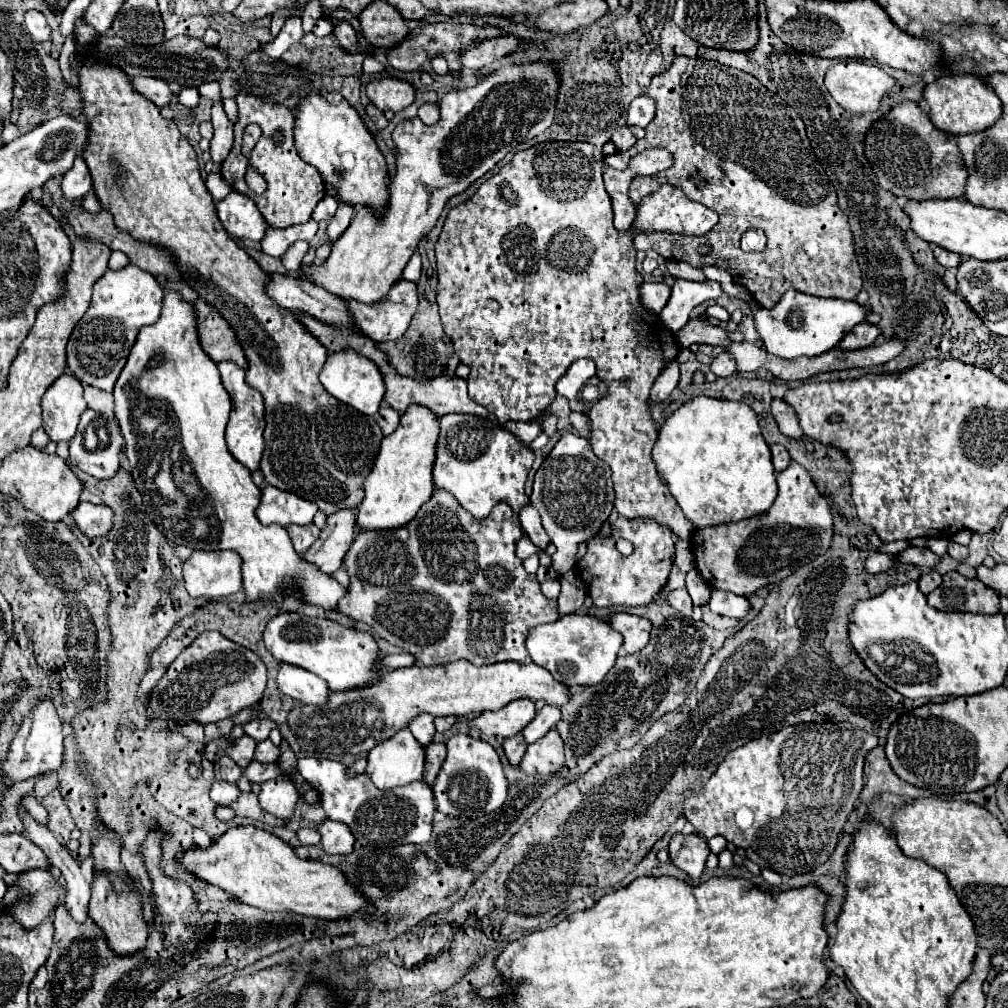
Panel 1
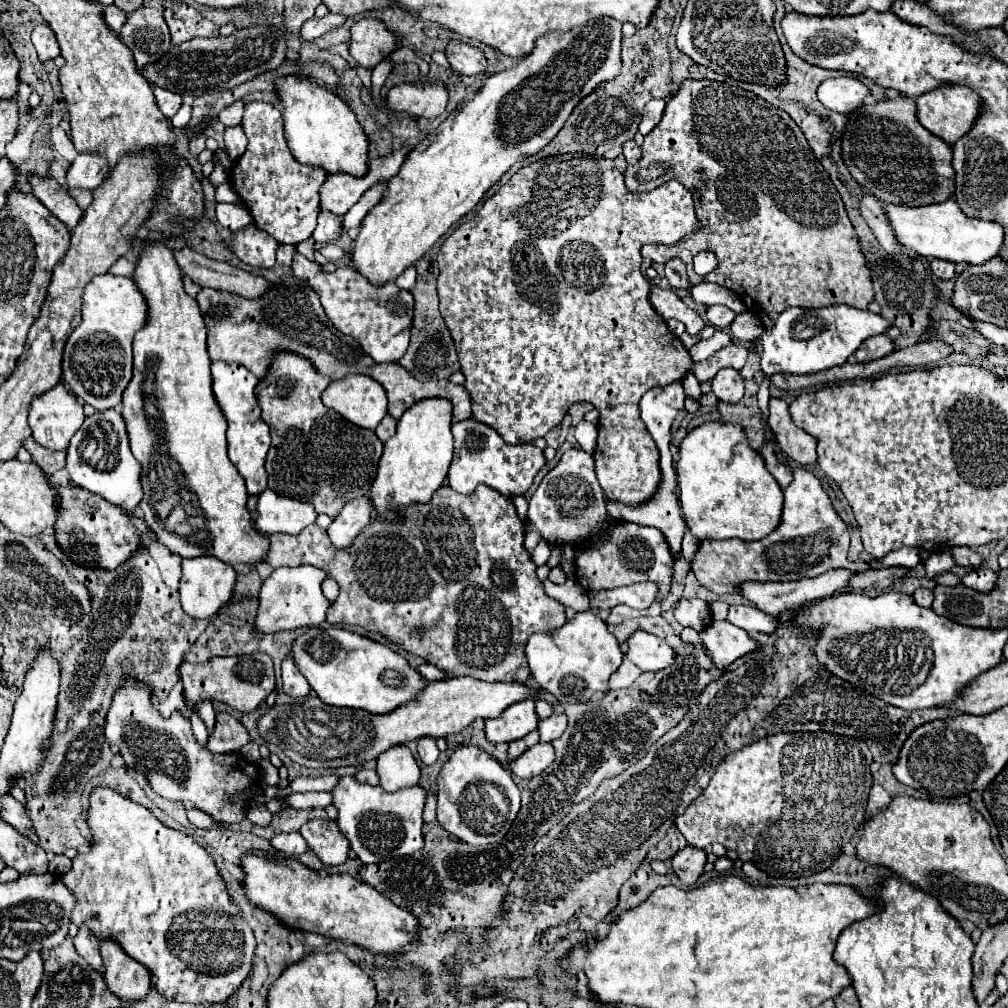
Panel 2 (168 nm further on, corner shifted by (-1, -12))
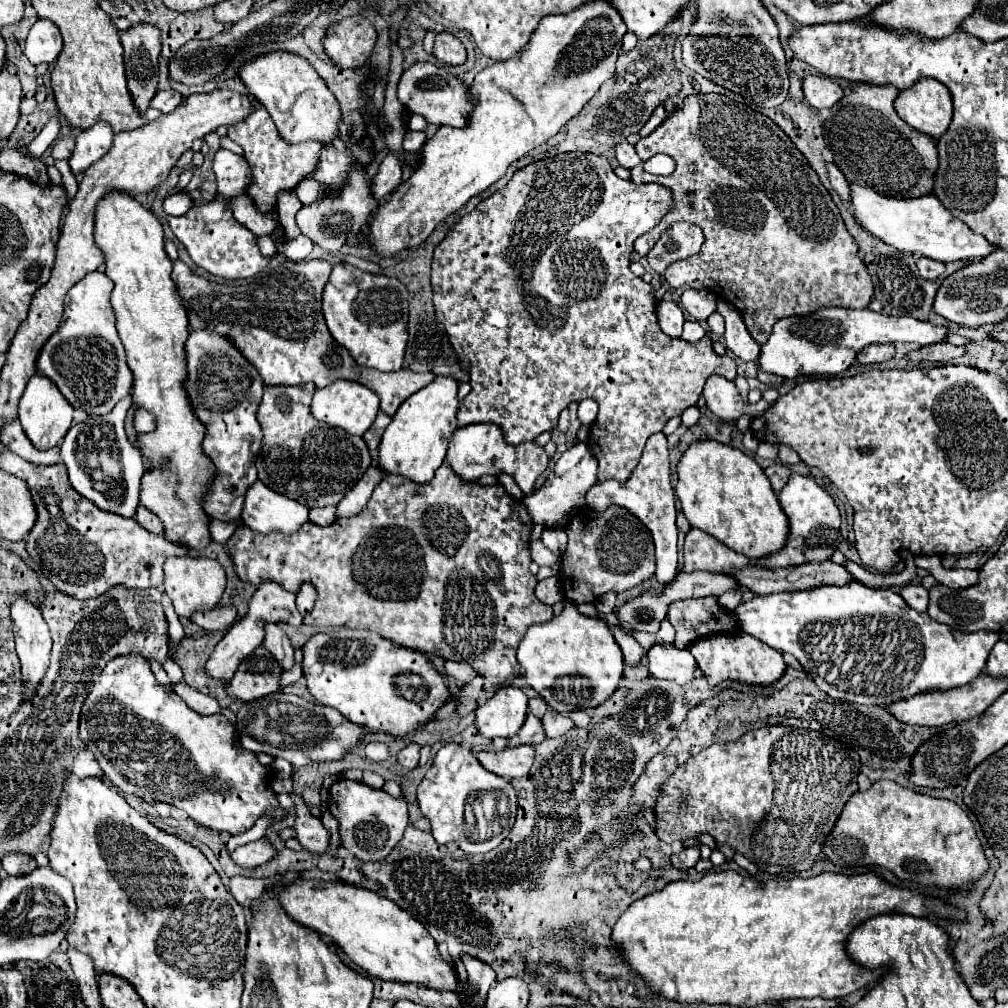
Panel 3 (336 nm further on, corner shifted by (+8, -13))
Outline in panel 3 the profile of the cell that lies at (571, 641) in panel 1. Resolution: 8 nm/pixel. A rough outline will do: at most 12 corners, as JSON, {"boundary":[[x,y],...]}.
{"boundary":[[566,599],[518,645],[526,683],[560,713],[596,707],[624,661]]}

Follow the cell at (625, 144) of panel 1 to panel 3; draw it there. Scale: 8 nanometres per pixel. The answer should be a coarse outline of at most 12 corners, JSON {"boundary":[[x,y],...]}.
{"boundary":[[628,141],[618,143],[616,159],[622,167],[632,169],[642,163]]}

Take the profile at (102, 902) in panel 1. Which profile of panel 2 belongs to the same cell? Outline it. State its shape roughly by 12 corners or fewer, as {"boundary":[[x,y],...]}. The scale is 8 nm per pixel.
{"boundary":[[101,940],[103,978],[123,1002],[141,1002],[149,970]]}

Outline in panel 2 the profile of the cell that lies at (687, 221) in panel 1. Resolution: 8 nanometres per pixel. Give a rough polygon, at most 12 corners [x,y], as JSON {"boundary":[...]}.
{"boundary":[[521,168],[437,254],[473,418],[507,444],[599,410],[597,480],[659,486],[641,396],[693,362],[643,244],[681,182]]}

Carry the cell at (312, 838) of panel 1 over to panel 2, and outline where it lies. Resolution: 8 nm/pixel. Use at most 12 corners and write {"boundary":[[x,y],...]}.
{"boundary":[[299,832],[275,834],[269,842],[285,856],[303,854],[307,842]]}

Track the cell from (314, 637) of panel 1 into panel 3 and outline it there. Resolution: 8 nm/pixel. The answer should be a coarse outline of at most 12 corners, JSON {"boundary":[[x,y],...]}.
{"boundary":[[374,631],[304,643],[310,695],[376,733],[450,697],[426,655]]}

